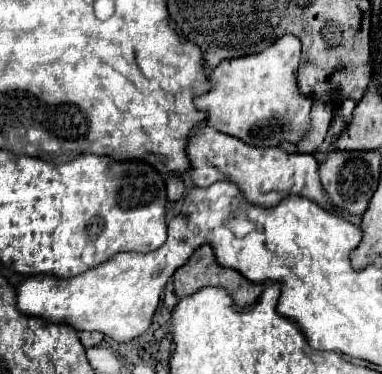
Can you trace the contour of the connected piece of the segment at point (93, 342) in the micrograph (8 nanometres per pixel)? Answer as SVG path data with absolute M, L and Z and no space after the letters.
M80 332L80 342L84 344L84 348L94 348L98 344L102 344L104 334L100 332Z

